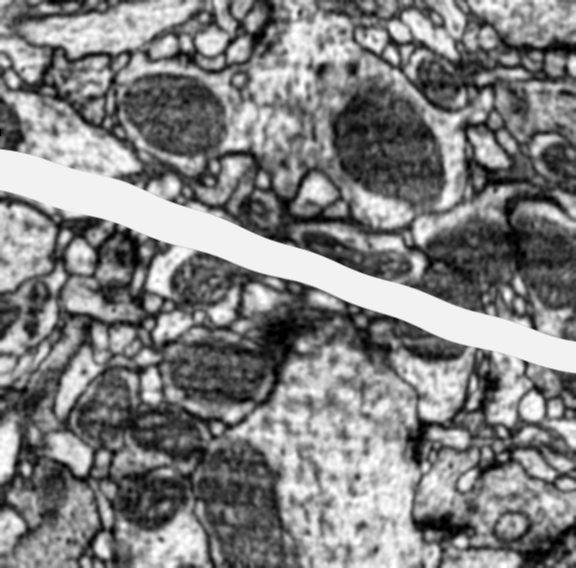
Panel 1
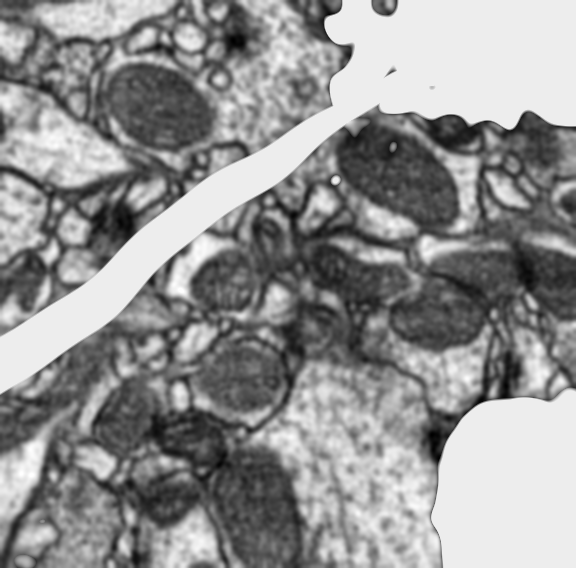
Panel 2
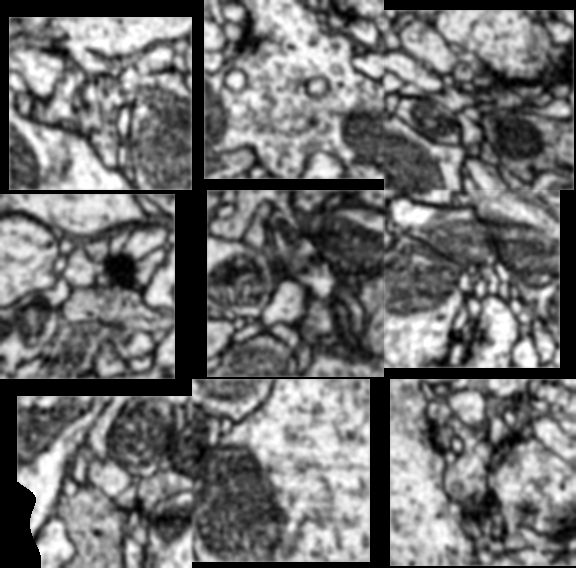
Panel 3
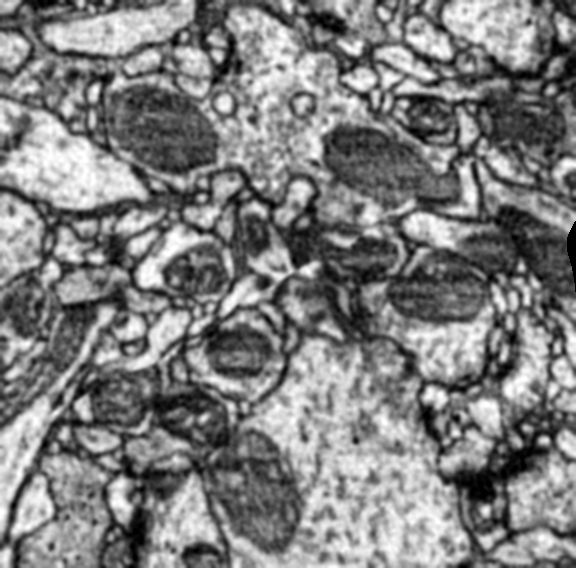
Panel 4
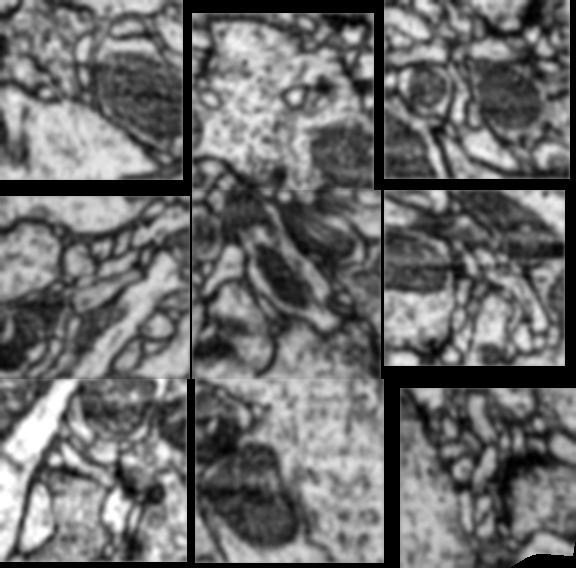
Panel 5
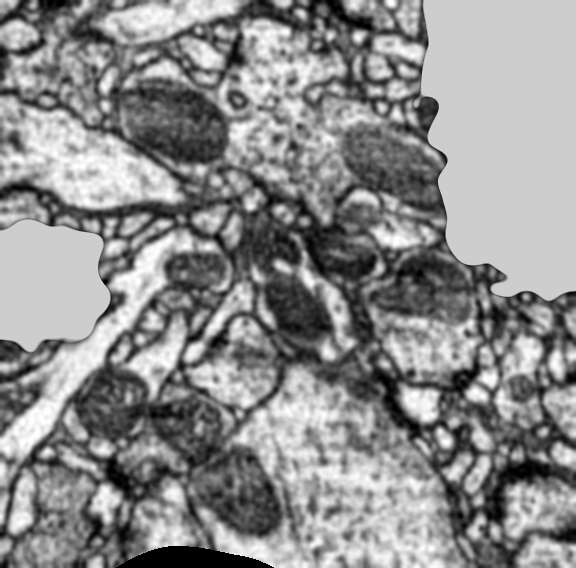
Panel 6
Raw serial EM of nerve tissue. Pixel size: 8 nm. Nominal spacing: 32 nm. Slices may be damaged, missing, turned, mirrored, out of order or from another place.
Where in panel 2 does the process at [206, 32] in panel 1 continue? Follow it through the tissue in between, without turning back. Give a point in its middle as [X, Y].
[188, 36]

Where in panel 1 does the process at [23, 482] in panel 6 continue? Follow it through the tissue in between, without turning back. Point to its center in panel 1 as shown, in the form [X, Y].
[2, 531]

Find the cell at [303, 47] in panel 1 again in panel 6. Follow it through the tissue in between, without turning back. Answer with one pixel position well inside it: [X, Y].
[302, 153]

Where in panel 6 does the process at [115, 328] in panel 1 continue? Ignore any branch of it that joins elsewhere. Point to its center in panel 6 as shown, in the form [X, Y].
[152, 322]

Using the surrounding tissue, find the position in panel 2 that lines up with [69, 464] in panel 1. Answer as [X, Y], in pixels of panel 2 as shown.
[94, 470]

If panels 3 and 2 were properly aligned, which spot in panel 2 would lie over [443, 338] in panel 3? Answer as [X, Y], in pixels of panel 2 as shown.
[480, 373]

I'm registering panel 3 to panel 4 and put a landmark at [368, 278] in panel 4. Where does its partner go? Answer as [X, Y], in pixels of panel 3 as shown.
[371, 273]

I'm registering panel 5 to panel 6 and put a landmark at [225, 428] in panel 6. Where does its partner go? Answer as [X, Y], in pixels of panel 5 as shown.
[242, 427]

